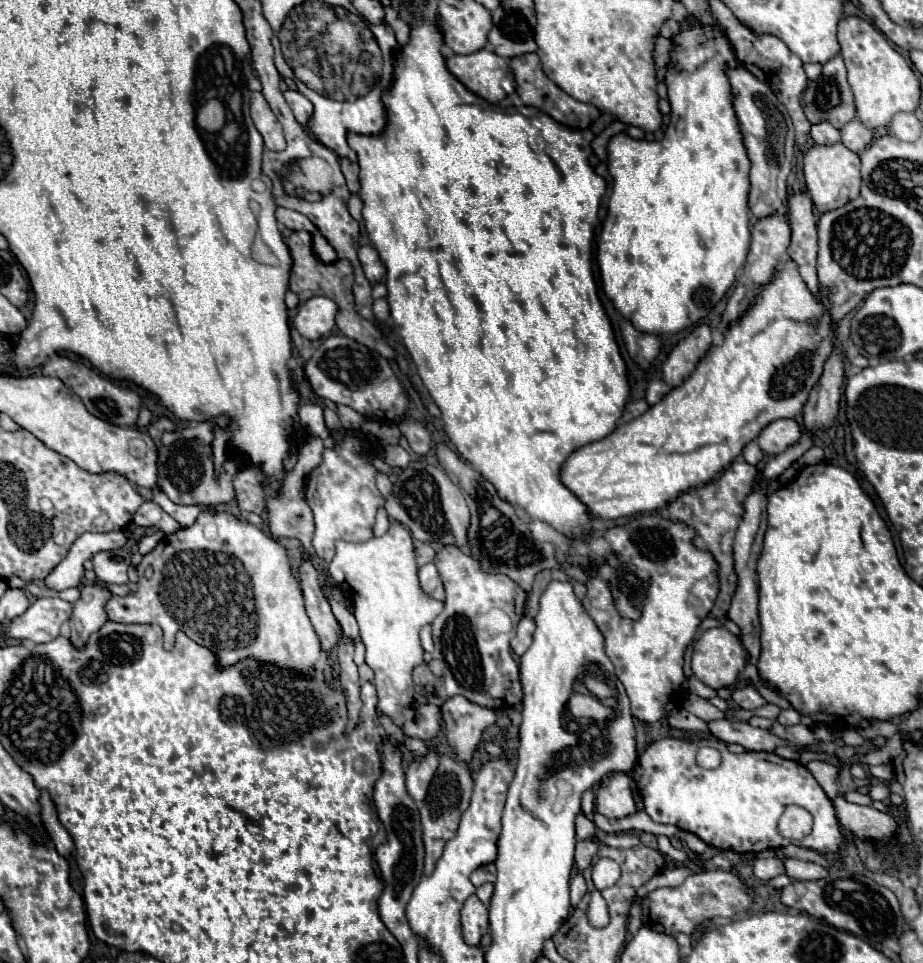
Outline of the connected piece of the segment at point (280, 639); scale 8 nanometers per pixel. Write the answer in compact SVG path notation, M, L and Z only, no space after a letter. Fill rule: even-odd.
M203 510L193 526L181 528L175 534L165 536L155 546L155 550L151 550L149 554L145 554L143 560L141 560L141 564L139 564L139 568L137 568L137 572L139 572L139 582L137 582L137 590L133 594L127 594L127 596L115 596L113 594L111 600L107 600L107 616L109 616L109 620L115 620L119 624L157 624L157 626L161 626L163 634L165 634L165 648L167 650L173 648L175 634L179 630L183 630L191 640L195 640L197 644L201 644L205 648L211 648L211 652L215 652L219 668L229 668L231 664L237 664L243 658L253 658L253 660L259 660L263 664L275 664L277 668L295 668L299 672L299 676L311 676L311 672L317 672L315 664L321 658L321 646L319 646L319 638L317 638L317 634L313 630L313 624L311 624L311 620L309 620L309 616L305 612L301 588L299 588L297 580L291 574L287 552L285 552L285 548L279 542L275 542L269 534L265 534L257 526L253 526L249 522L239 522L233 514L227 514L227 512L211 514L209 510ZM147 566L153 566L153 576L149 580L143 576L143 570Z

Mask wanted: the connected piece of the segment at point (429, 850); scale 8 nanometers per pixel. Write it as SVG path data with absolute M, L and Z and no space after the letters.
M441 756L439 758L439 768L431 780L427 798L421 804L421 824L423 824L423 842L425 842L425 874L431 876L435 870L435 864L439 856L443 854L443 848L447 840L451 840L459 828L459 820L463 812L469 808L471 802L471 792L473 792L473 778L469 774L467 764L457 762L451 756Z

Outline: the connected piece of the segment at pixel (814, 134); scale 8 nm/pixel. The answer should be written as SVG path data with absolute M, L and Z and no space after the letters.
M823 120L823 122L811 126L811 138L815 144L835 144L841 140L841 132L839 132L839 128L835 128L833 124Z

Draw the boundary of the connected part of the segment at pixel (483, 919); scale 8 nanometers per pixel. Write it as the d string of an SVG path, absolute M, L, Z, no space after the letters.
M475 894L469 896L463 904L461 924L463 924L463 940L469 946L479 946L479 940L489 931L489 920L485 904Z

